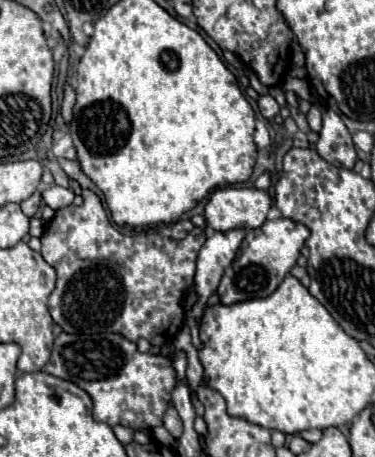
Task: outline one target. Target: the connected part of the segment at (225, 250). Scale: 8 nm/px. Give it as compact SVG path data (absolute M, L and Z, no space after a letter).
M229 230L229 232L213 232L207 242L203 244L199 256L197 256L197 272L195 272L195 294L197 302L187 312L185 320L191 328L193 346L201 348L199 342L199 318L203 314L203 308L207 304L207 298L211 292L219 286L223 270L233 262L237 256L237 250L241 246L245 232L243 230Z

